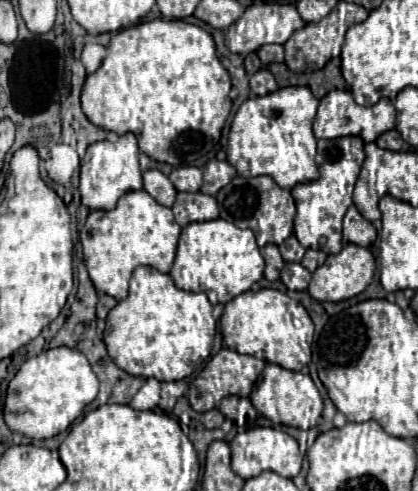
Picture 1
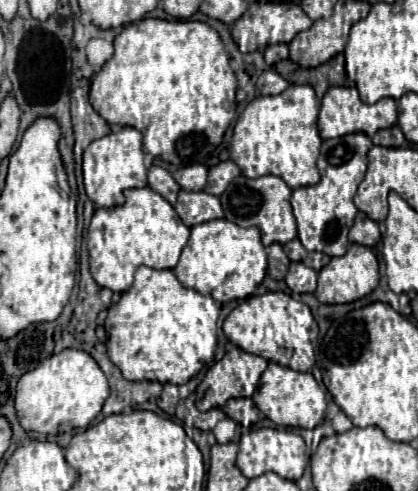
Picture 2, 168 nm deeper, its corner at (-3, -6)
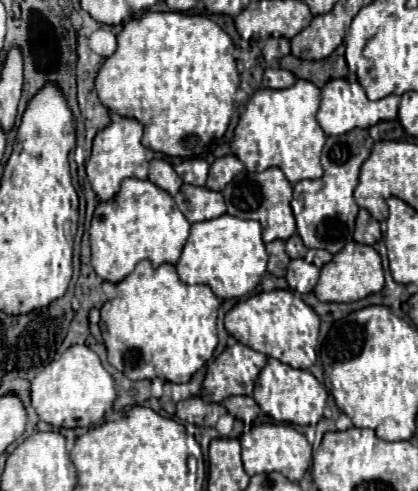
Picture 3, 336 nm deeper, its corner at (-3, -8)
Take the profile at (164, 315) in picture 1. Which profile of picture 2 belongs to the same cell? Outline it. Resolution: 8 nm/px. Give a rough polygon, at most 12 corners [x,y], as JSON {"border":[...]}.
{"border":[[140,266],[106,318],[126,380],[184,384],[214,360],[220,308]]}

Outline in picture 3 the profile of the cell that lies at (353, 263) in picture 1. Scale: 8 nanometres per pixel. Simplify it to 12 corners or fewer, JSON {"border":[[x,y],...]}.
{"border":[[348,242],[322,266],[320,302],[354,302],[384,288],[380,254]]}

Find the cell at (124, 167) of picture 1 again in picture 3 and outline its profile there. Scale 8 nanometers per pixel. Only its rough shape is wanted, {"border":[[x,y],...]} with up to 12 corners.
{"border":[[110,122],[96,134],[86,174],[100,200],[124,178],[148,176],[142,124]]}

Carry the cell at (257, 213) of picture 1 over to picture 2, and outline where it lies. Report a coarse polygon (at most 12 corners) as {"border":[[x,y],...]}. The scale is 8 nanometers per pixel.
{"border":[[238,176],[220,196],[226,220],[262,244],[296,236],[292,190],[278,176]]}

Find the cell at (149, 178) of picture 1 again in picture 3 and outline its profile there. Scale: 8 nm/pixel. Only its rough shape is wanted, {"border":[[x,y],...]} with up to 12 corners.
{"border":[[154,158],[148,180],[172,196],[182,186],[170,162]]}

